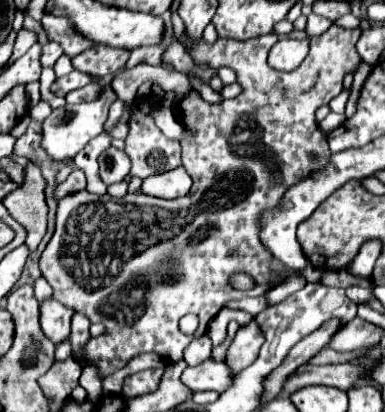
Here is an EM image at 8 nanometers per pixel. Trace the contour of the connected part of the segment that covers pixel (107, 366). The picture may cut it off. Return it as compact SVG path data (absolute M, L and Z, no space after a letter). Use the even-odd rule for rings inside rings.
M333 24L321 36L309 38L309 54L293 72L273 70L267 64L267 54L281 38L307 38L305 32L295 30L289 36L267 34L245 42L215 40L213 44L203 38L193 42L187 34L179 36L179 42L189 50L197 64L213 68L229 66L237 72L237 82L243 86L243 92L237 98L223 100L221 104L205 102L193 89L177 108L185 124L185 138L181 146L183 166L193 178L191 192L175 200L161 200L143 192L127 194L123 198L113 198L109 194L95 196L87 190L71 194L59 202L55 234L39 262L43 278L55 288L55 300L75 312L83 312L91 322L101 322L105 326L105 334L91 338L83 348L83 358L95 362L99 372L113 374L141 352L155 352L167 362L179 362L183 358L183 350L195 338L205 334L209 320L223 308L223 304L229 302L233 294L243 294L227 284L227 276L231 276L231 272L245 270L253 276L255 288L247 292L249 296L263 296L267 290L281 283L277 274L271 276L273 254L259 238L261 212L277 206L289 184L297 182L295 176L302 176L303 171L303 178L307 178L309 152L315 152L317 160L329 160L331 150L327 134L319 128L315 110L329 104L331 98L341 92L345 74L355 74L363 62L355 52L359 36L361 28L347 30ZM191 130L195 130L197 136L191 136ZM191 312L199 316L199 328L193 336L187 336L179 330L179 320Z

